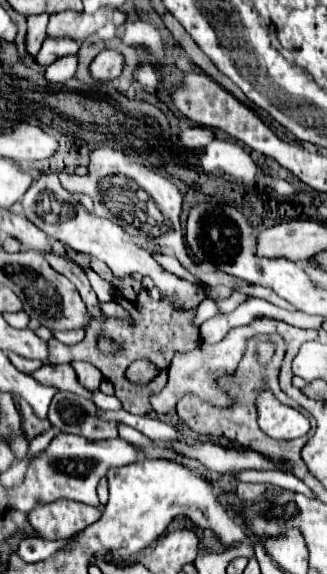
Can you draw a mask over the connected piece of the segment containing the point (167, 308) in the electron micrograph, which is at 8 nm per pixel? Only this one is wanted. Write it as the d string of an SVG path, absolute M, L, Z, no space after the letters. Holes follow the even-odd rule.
M92 261L92 269L102 277L106 279L110 285L114 285L116 289L116 301L120 305L126 305L126 309L132 313L136 325L128 325L124 323L122 319L116 319L116 317L110 317L108 321L96 321L92 319L92 327L88 327L86 331L86 337L78 343L78 345L64 345L56 339L48 341L48 349L50 349L50 363L70 363L70 361L88 361L92 365L96 365L104 377L108 377L112 383L114 383L114 395L120 399L122 403L122 409L128 411L128 413L138 413L138 415L146 415L146 411L150 413L152 411L152 405L150 405L150 397L158 394L167 383L167 373L172 361L172 355L176 355L178 351L192 351L196 347L196 343L200 343L200 329L192 325L192 317L194 317L194 311L176 311L170 303L164 303L164 299L158 299L154 301L148 291L142 287L140 281L134 281L132 277L126 277L122 281L118 279L112 279L112 273L108 271L108 267L104 267L104 263L100 261ZM98 337L108 337L112 339L116 345L120 343L120 351L114 353L114 355L102 355L96 347L96 341ZM136 359L148 359L150 363L154 363L160 370L158 377L148 383L148 385L136 385L136 383L130 383L126 381L124 377L124 371L126 367L136 361Z

